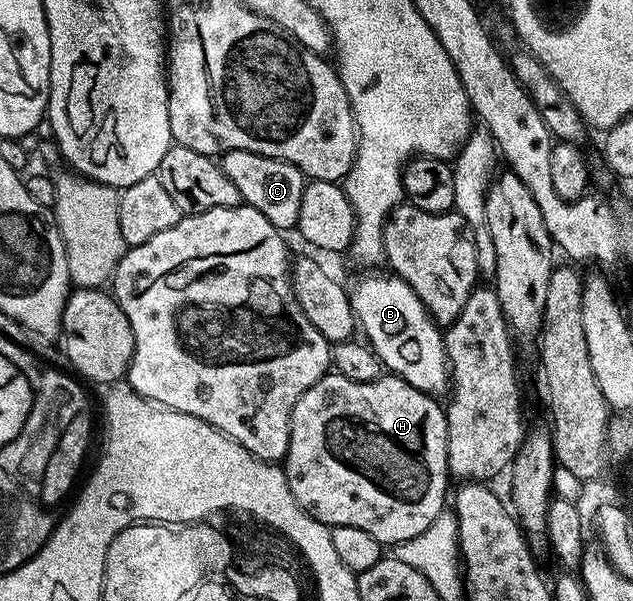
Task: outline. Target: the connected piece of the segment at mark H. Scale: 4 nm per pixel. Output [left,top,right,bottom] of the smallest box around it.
[284,374,451,546]

